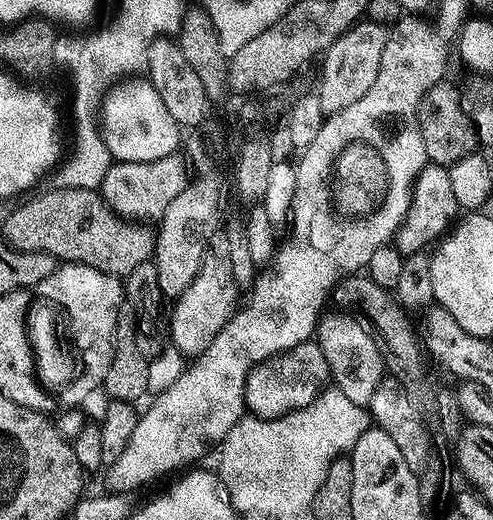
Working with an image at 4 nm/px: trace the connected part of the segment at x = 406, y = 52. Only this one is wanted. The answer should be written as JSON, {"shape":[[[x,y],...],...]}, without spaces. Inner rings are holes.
{"shape":[[[403,16],[389,27],[384,60],[380,60],[380,72],[376,72],[372,88],[368,88],[356,104],[348,104],[348,108],[329,115],[316,140],[301,151],[299,158],[302,159],[296,162],[296,192],[288,215],[290,235],[277,243],[273,258],[257,275],[228,324],[216,332],[216,340],[191,361],[194,362],[191,366],[189,363],[183,369],[169,388],[153,395],[154,403],[146,411],[141,411],[136,432],[132,432],[132,440],[128,440],[128,448],[124,448],[119,459],[109,463],[105,471],[115,491],[135,492],[157,474],[194,462],[204,457],[210,446],[217,447],[222,443],[247,413],[246,385],[255,366],[296,348],[296,344],[311,341],[334,285],[345,283],[347,278],[365,271],[376,248],[387,245],[401,229],[410,211],[414,182],[428,165],[418,123],[420,100],[428,88],[447,77],[446,50],[430,35],[422,20],[418,16]]]}

